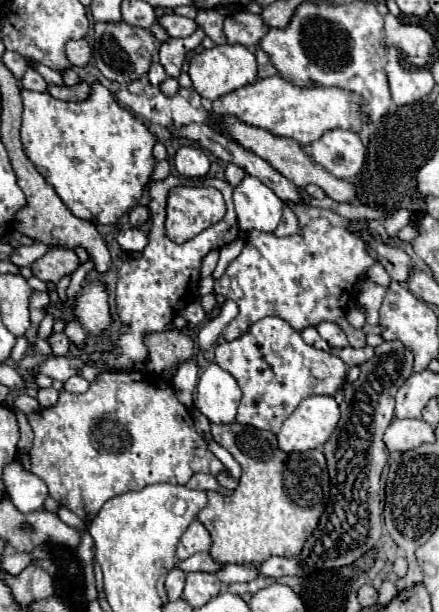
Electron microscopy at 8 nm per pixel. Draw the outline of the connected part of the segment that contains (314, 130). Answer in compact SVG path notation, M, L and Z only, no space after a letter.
M275 75L245 85L213 101L211 119L219 119L221 115L231 113L247 125L263 127L279 137L291 137L303 145L309 145L319 137L323 137L329 129L349 129L353 133L359 133L367 125L363 105L365 99L357 97L357 93L349 93L347 89L323 87L317 83L299 87L287 81L285 77Z

